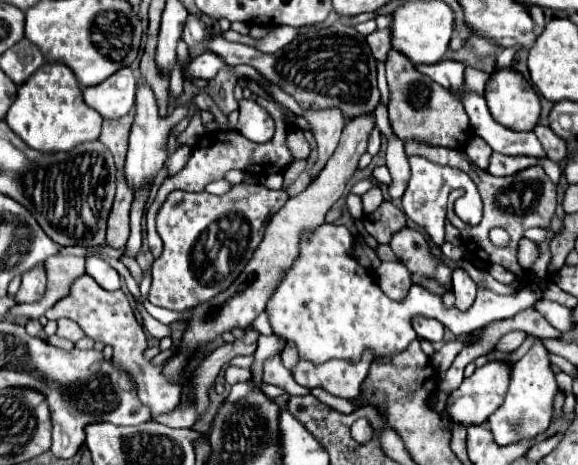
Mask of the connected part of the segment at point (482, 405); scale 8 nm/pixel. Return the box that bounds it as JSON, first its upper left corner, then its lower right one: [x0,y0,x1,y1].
[447,359,511,425]

